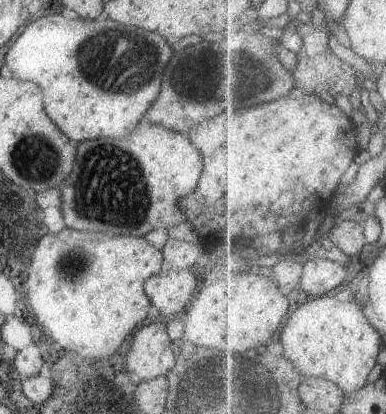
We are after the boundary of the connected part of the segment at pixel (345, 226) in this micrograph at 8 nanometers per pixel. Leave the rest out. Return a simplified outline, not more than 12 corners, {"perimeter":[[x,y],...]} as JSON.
{"perimeter":[[340,217],[332,240],[349,257],[362,256],[365,228]]}

